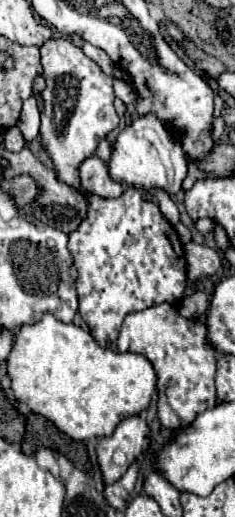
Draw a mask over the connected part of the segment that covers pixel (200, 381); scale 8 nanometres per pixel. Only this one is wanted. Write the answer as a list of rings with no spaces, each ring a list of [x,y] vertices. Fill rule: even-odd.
[[[159,304],[159,306],[153,306],[153,308],[147,308],[147,310],[141,310],[141,312],[129,312],[127,318],[123,320],[123,326],[121,326],[121,332],[119,332],[119,338],[117,338],[117,350],[119,352],[137,352],[137,354],[143,354],[155,368],[157,372],[157,414],[159,414],[159,420],[163,426],[167,426],[169,430],[179,430],[179,428],[185,428],[191,424],[191,420],[199,414],[199,412],[205,412],[207,408],[213,408],[217,404],[217,396],[215,396],[215,350],[207,344],[207,330],[205,330],[205,324],[201,320],[187,320],[183,316],[179,316],[177,308],[173,304]]]

